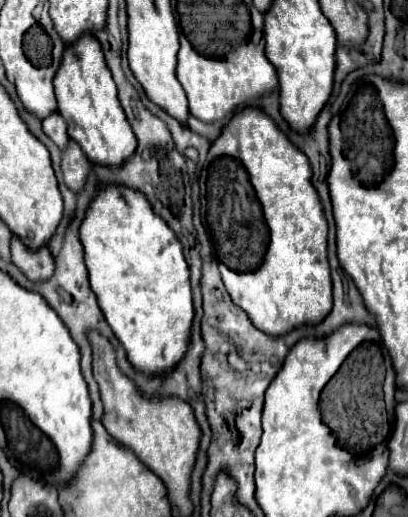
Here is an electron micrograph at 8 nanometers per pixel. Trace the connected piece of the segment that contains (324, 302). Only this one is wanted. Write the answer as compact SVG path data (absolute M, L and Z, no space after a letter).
M253 106L237 112L221 128L207 156L233 156L245 164L269 226L269 246L257 270L229 272L227 266L219 266L231 300L247 312L259 330L273 336L281 336L299 324L321 322L333 306L327 264L327 220L311 182L307 156L293 146L271 116Z

